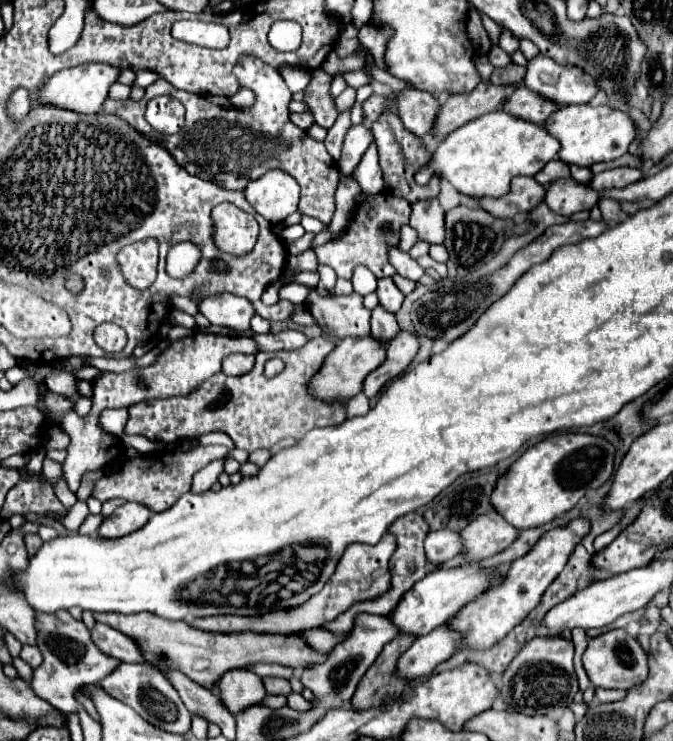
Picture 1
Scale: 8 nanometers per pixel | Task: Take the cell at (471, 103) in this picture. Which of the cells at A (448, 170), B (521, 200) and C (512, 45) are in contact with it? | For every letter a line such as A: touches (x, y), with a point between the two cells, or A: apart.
A: touches (469, 120)
B: apart
C: apart

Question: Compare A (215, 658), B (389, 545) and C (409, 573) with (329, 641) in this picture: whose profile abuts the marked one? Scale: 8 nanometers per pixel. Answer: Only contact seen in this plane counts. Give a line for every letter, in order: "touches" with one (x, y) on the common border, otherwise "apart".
A: touches (310, 646)
B: touches (310, 628)
C: touches (332, 631)

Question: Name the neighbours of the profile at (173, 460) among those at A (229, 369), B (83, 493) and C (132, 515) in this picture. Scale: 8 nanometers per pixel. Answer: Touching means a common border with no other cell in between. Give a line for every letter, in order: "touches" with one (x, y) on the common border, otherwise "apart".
A: apart
B: touches (93, 482)
C: touches (140, 503)

